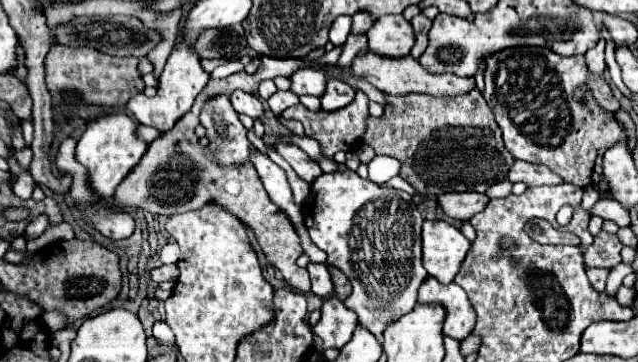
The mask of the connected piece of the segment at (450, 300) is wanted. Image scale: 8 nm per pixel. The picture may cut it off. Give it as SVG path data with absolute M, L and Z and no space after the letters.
M427 277L419 289L419 303L439 303L445 307L445 323L443 323L443 333L463 341L475 325L475 313L473 307L467 299L467 293L457 285L449 283L443 285L435 277Z

